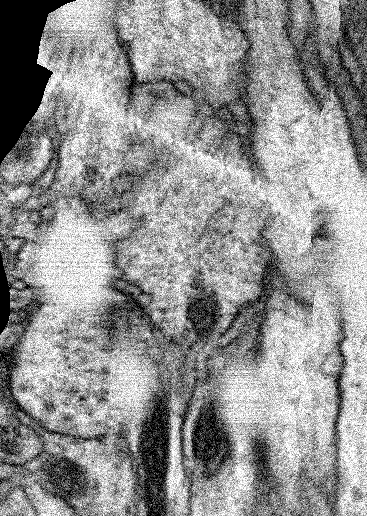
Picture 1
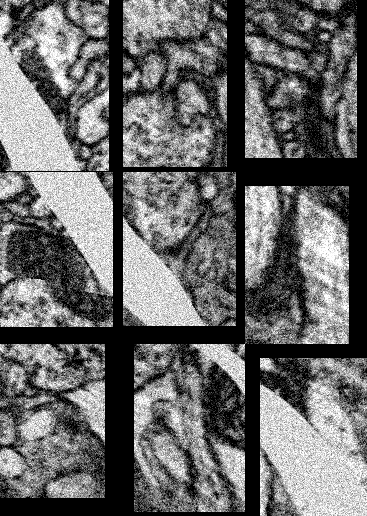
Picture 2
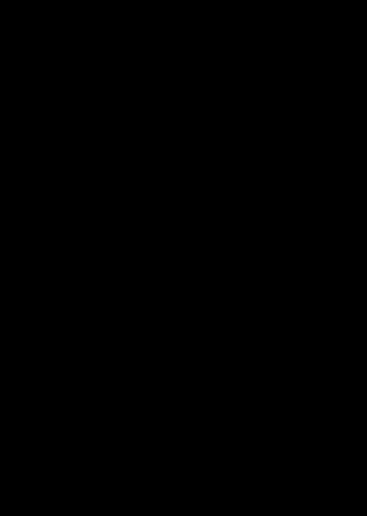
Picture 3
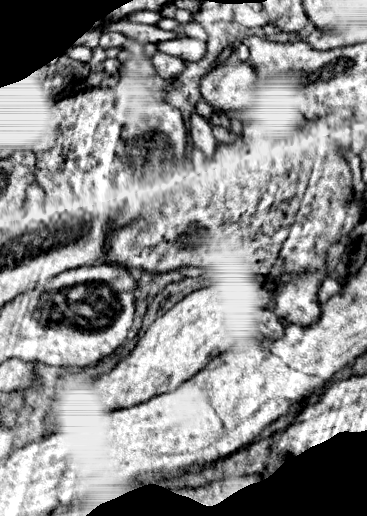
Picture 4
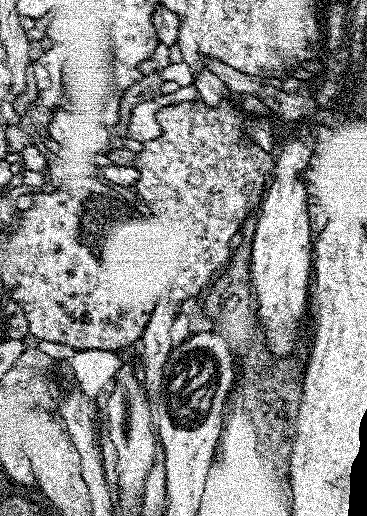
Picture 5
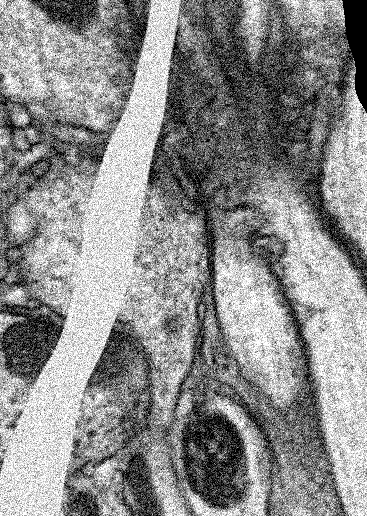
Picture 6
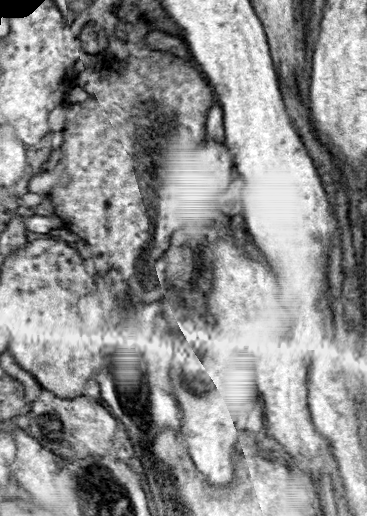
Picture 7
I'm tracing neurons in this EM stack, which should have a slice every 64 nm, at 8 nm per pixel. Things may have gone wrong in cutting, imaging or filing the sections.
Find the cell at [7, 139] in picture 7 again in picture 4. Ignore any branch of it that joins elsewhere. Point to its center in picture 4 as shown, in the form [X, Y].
[231, 89]

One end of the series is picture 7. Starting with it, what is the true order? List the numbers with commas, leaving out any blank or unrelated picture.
7, 1, 4, 6, 5, 2

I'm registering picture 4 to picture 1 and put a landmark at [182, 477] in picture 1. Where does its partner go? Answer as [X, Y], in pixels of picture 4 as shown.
[53, 275]

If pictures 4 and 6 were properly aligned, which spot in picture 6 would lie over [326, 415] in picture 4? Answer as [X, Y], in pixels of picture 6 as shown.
[353, 208]

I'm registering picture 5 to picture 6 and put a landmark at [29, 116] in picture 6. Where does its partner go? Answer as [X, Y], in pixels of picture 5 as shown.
[178, 33]

